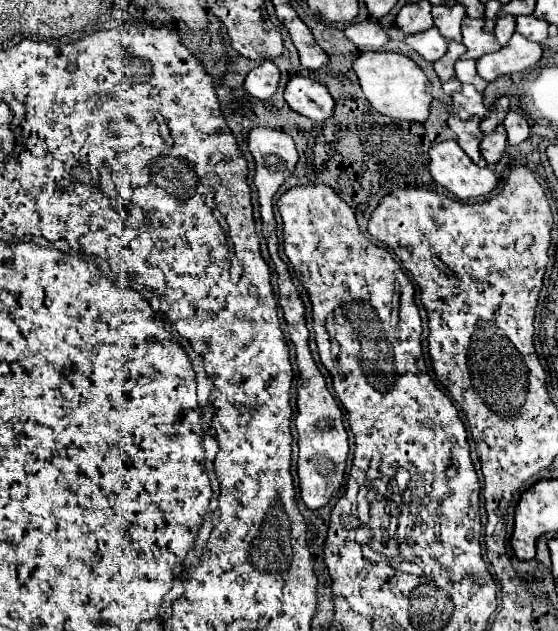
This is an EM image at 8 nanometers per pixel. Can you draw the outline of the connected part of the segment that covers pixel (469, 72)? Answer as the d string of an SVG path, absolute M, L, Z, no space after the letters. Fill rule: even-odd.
M460 59L456 63L456 75L462 83L472 83L478 91L484 91L486 89L486 81L476 73L476 61L466 61L466 59Z

